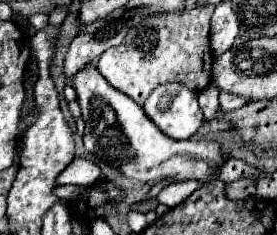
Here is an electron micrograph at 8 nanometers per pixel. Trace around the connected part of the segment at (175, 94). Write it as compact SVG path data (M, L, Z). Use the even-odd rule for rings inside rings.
M164 82L158 88L154 88L144 104L144 112L166 136L174 140L188 140L198 132L198 128L204 122L202 110L198 108L198 92L192 92L180 82Z

